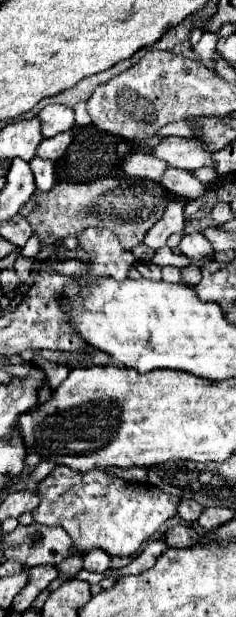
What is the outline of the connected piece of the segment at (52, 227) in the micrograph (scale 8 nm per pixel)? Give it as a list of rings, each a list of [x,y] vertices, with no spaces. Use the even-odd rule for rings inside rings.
[[[101,178],[85,184],[59,182],[49,192],[37,190],[31,200],[19,210],[19,214],[31,224],[33,234],[39,238],[41,248],[59,244],[65,236],[77,236],[79,230],[97,226],[111,228],[117,234],[125,250],[133,250],[149,228],[163,216],[167,206],[167,194],[161,184],[153,180],[135,180],[135,178]]]

